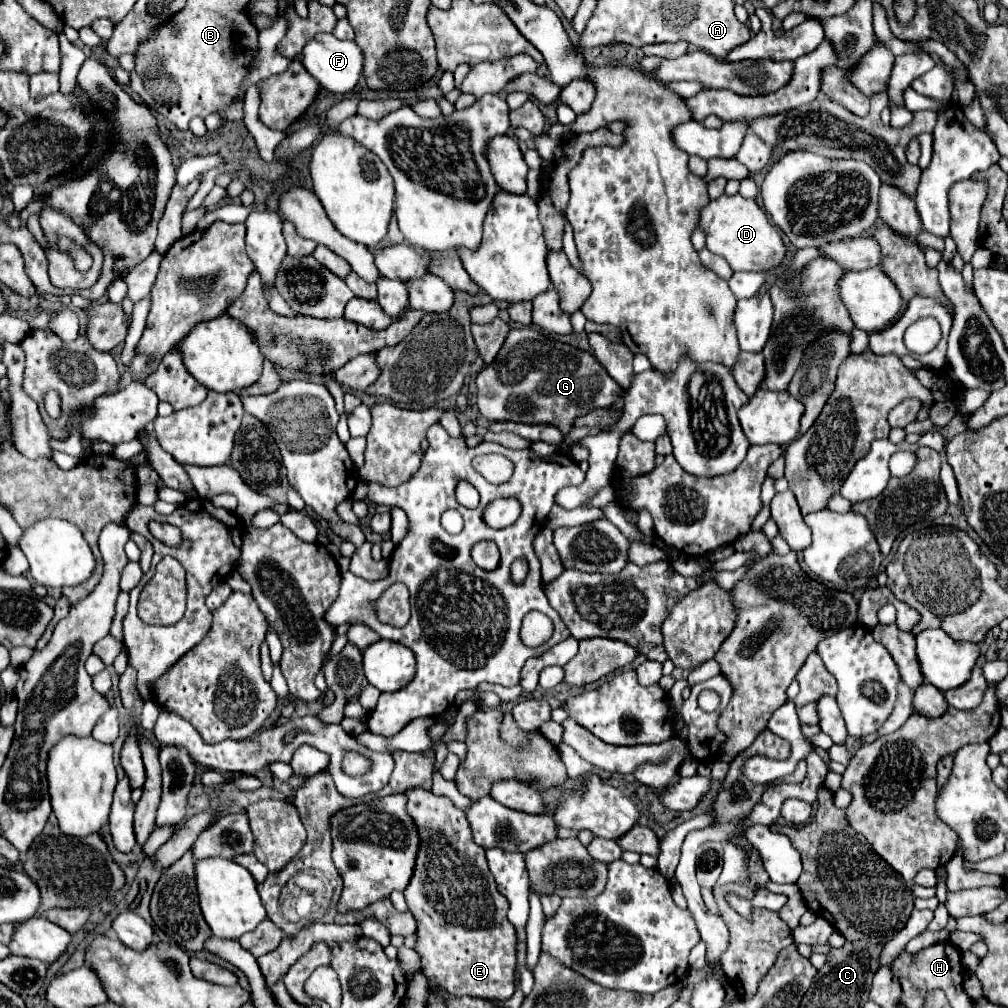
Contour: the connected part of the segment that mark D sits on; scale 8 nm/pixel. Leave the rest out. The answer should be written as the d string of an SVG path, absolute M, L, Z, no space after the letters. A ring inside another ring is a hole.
M723 194L703 206L699 210L697 228L705 232L707 248L713 254L723 256L735 272L767 272L779 266L785 256L785 244L779 236L779 230L767 220L767 214L757 206L755 200L747 200L739 194Z

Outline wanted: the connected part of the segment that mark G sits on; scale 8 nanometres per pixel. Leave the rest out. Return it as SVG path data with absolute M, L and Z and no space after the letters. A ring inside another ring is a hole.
M533 328L511 330L499 356L493 364L485 366L477 376L477 404L487 420L523 420L523 422L549 422L557 424L563 434L571 430L577 416L591 412L597 406L609 406L621 398L621 386L605 372L605 368L585 350L573 348L569 344L553 342Z

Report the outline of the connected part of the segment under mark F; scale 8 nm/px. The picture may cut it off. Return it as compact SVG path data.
M317 34L311 38L303 52L301 52L301 64L305 70L319 82L319 86L331 94L345 94L355 88L361 72L363 72L363 54L355 42L349 40L337 40L333 34Z

